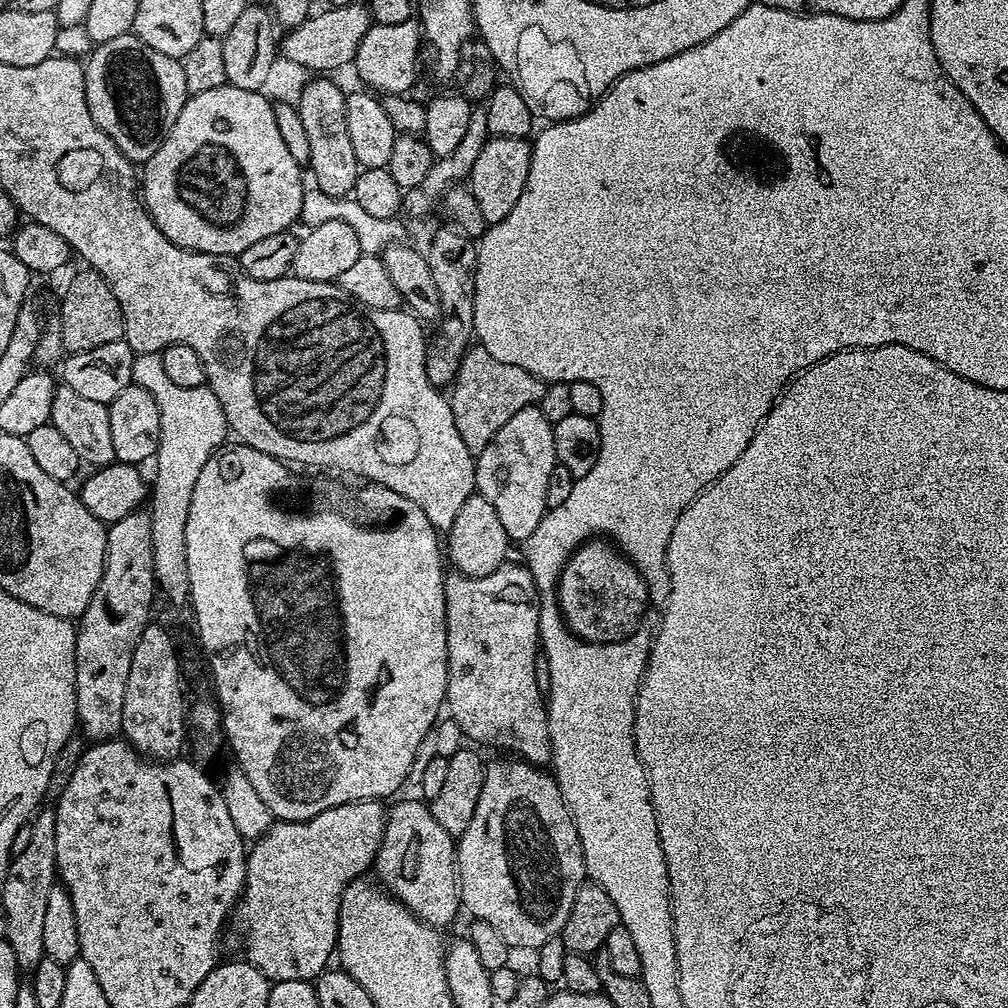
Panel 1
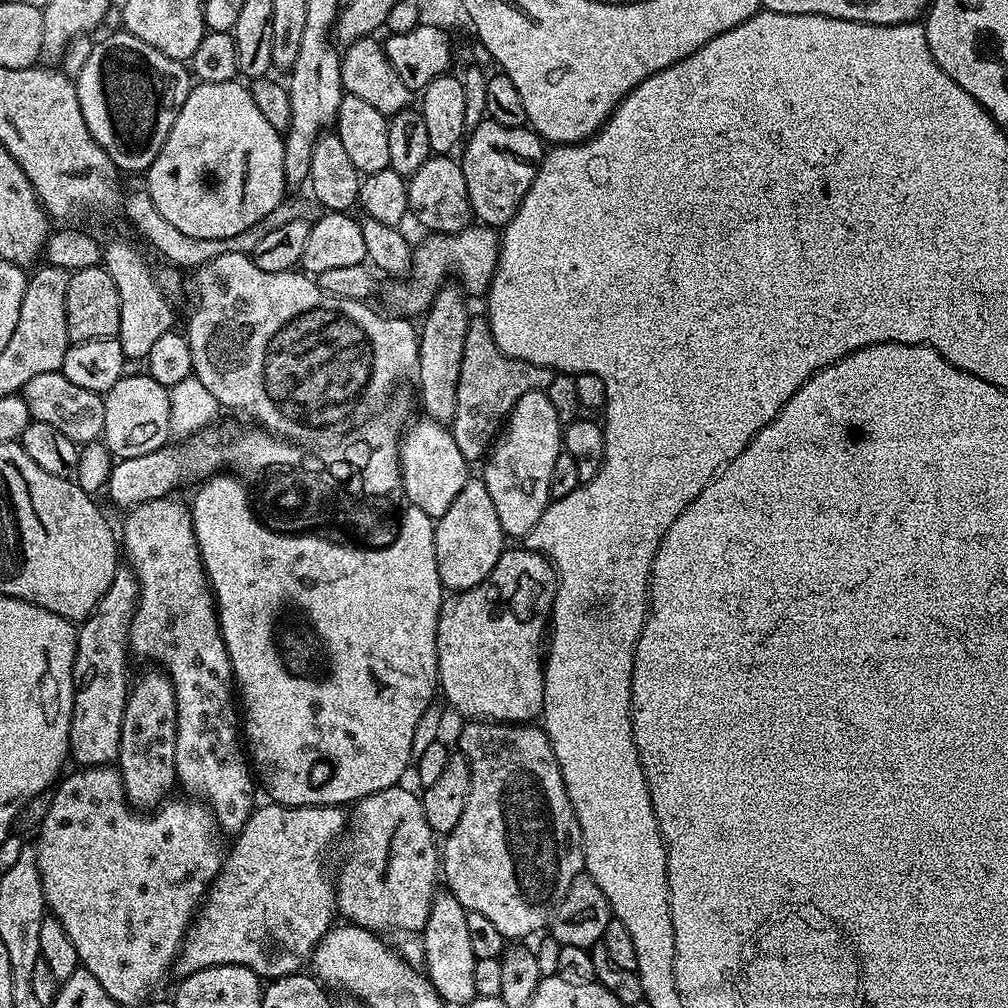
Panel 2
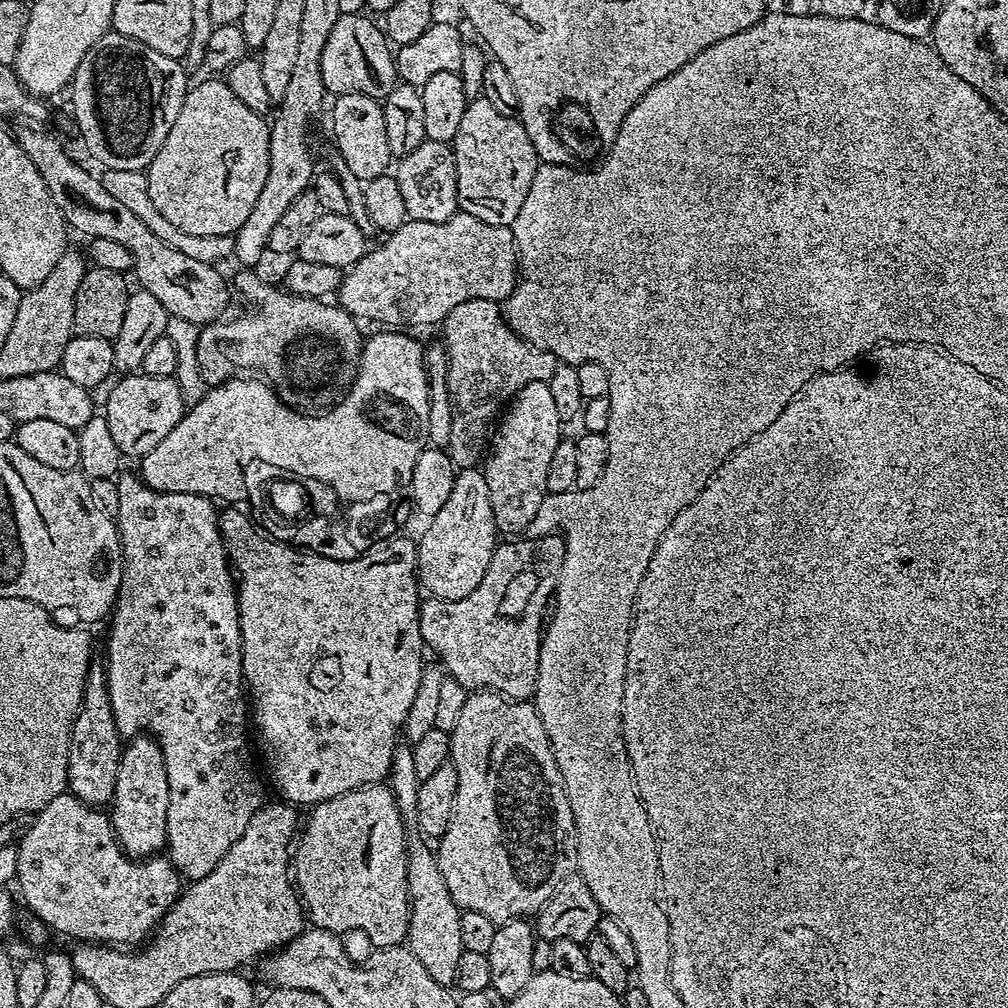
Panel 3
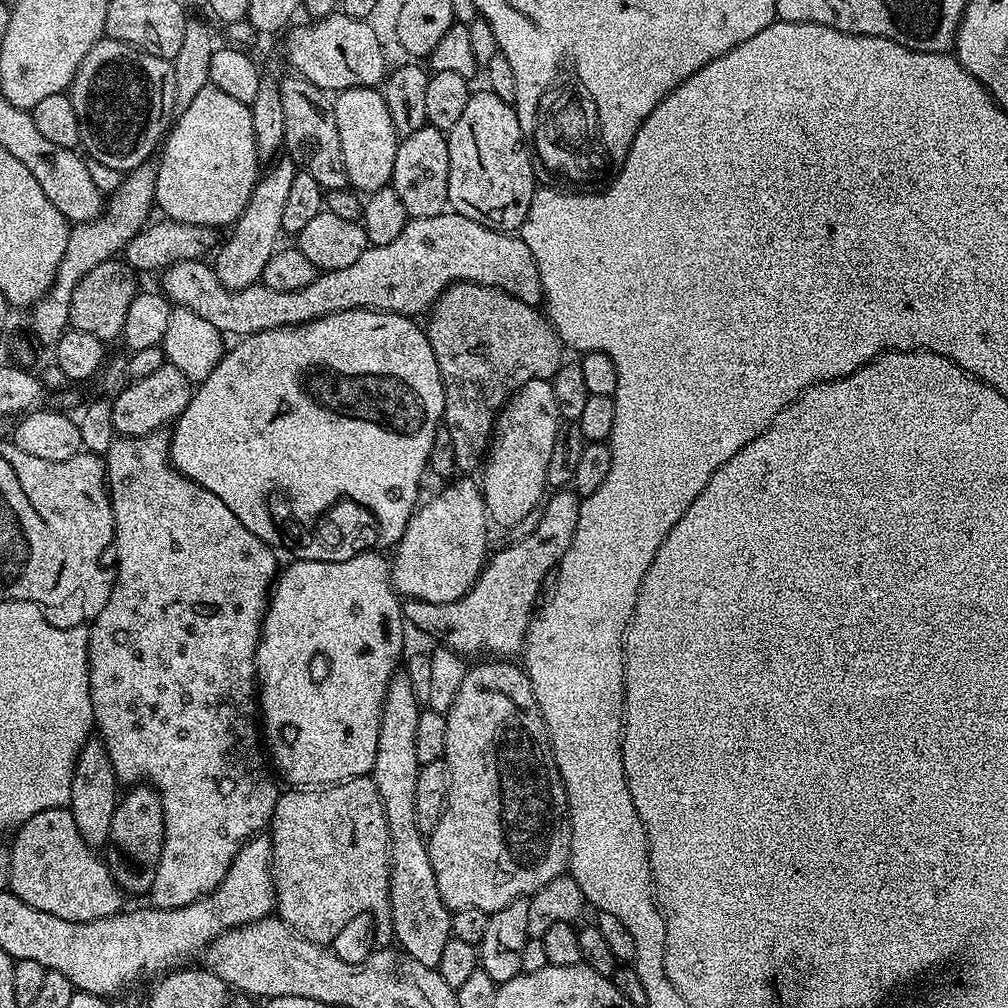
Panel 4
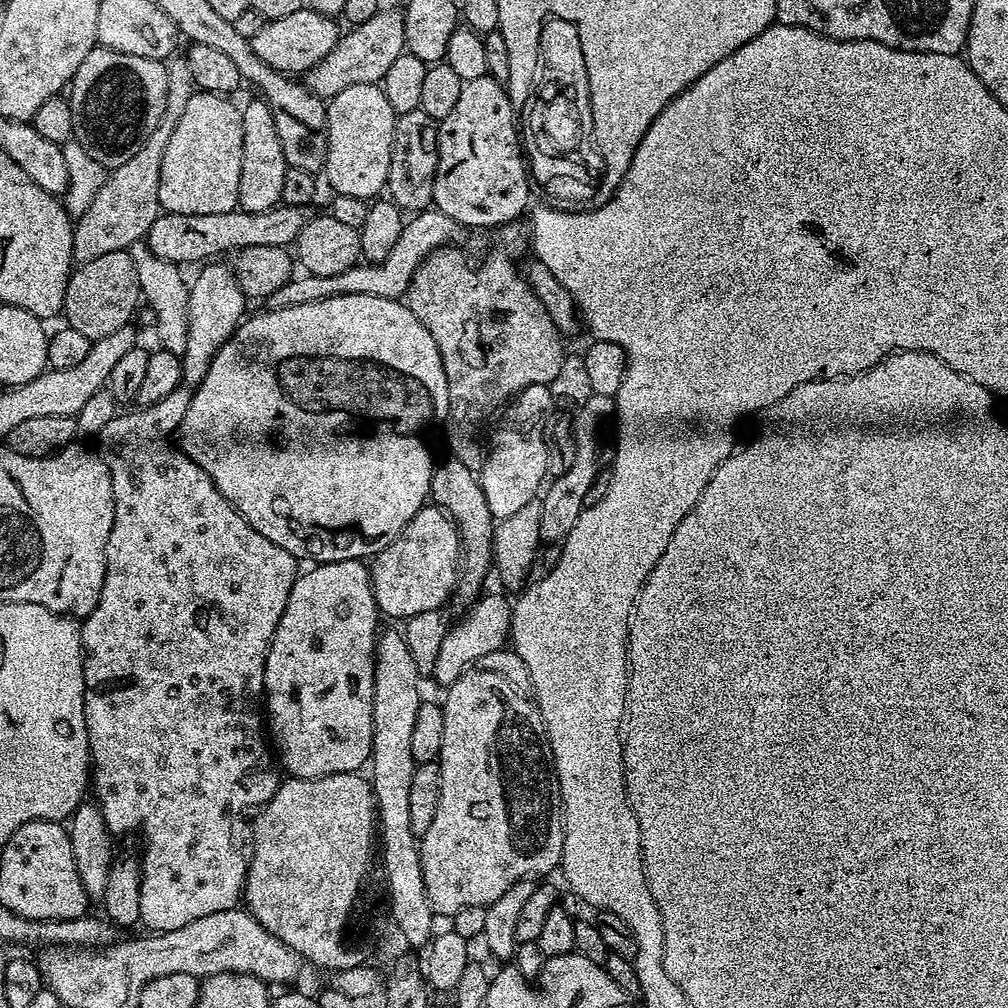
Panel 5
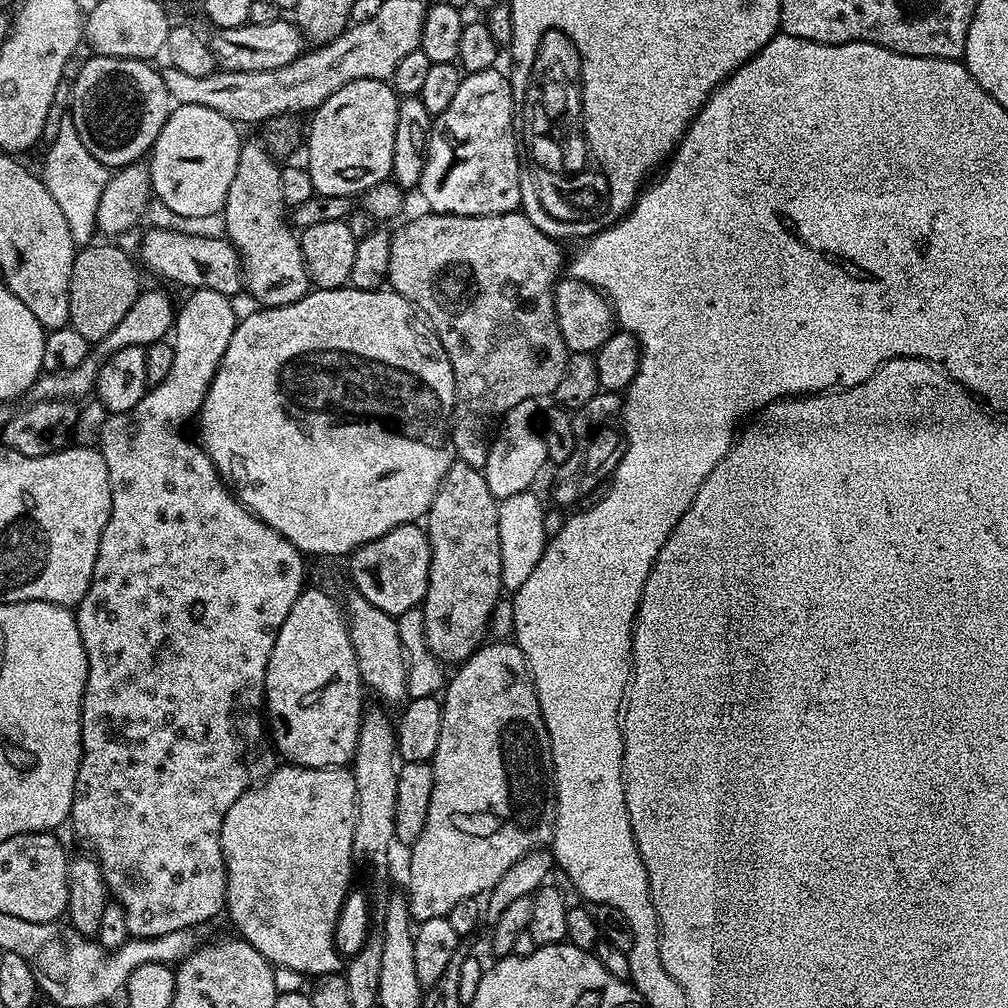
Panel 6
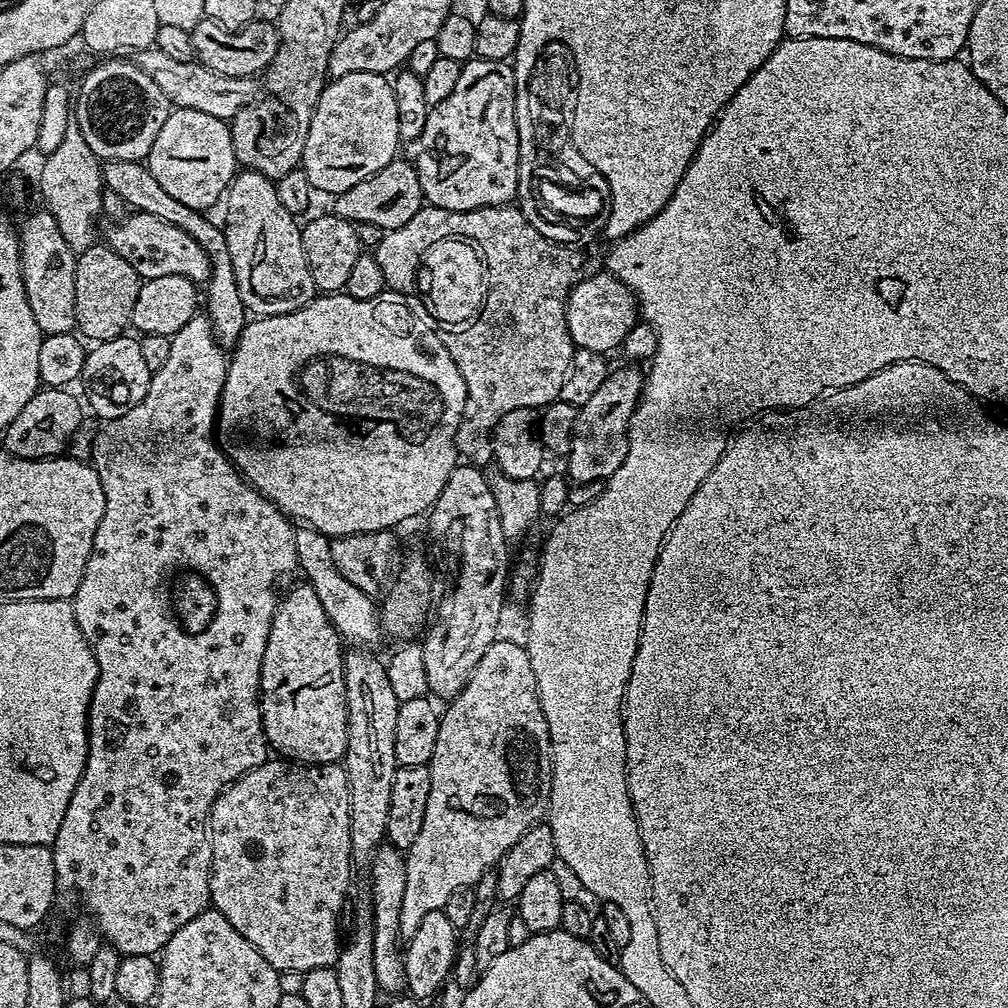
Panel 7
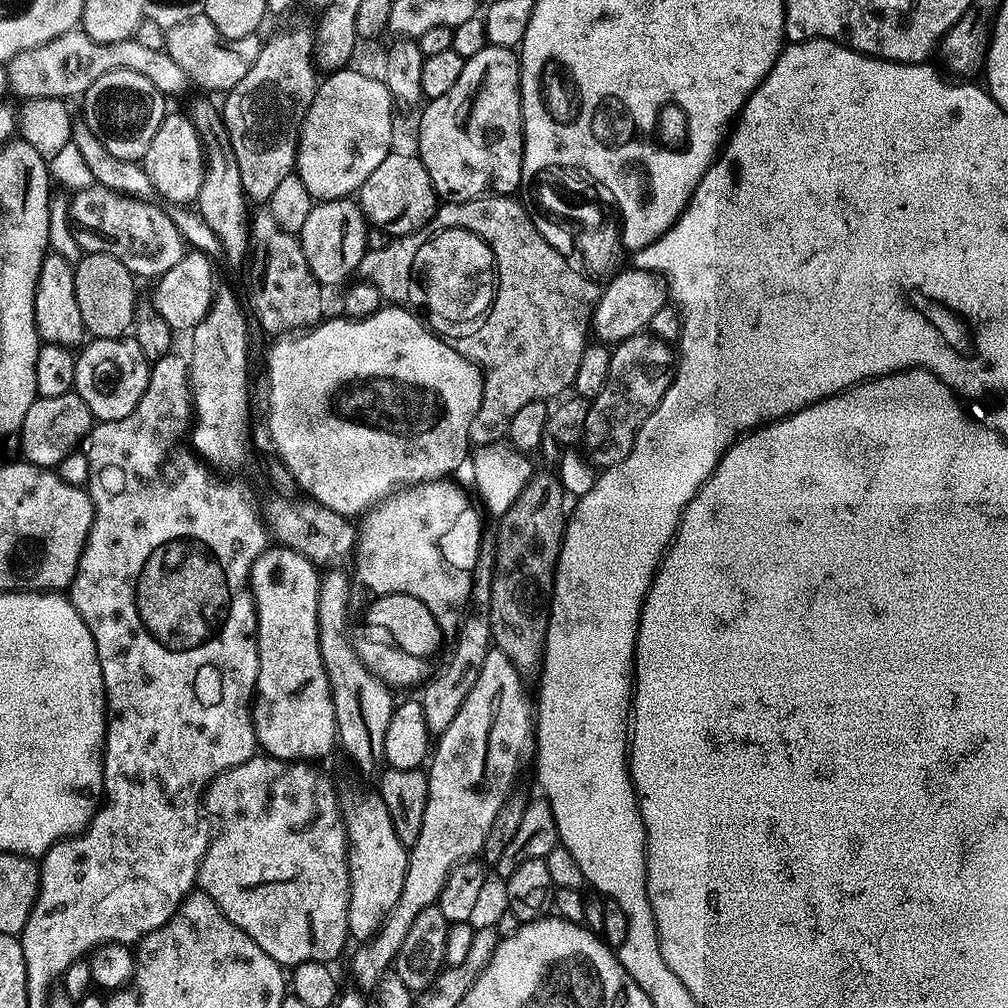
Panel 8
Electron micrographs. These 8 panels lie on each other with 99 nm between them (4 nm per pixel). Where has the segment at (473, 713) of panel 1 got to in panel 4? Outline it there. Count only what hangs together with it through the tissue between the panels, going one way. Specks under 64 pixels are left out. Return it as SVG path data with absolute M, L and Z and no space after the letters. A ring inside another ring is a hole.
M571 490L553 491L543 505L537 528L520 540L520 548L500 552L496 560L495 556L489 559L475 586L454 602L434 604L405 599L402 604L405 621L464 658L479 652L489 652L492 658L519 657L524 650L528 623L541 599L540 587L548 575L548 579L553 575L560 559L574 542L580 502L581 497Z

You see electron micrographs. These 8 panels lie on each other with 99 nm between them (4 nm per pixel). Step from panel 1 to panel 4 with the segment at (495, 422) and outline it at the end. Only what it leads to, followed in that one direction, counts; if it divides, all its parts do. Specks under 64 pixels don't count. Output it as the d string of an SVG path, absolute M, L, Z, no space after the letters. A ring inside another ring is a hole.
M457 282L445 288L426 319L428 341L434 350L434 358L444 383L442 424L450 432L457 469L461 473L472 474L486 459L486 438L491 437L496 417L507 404L509 396L531 380L551 380L560 365L565 363L566 348L539 307L522 302L500 288L487 288L481 284Z

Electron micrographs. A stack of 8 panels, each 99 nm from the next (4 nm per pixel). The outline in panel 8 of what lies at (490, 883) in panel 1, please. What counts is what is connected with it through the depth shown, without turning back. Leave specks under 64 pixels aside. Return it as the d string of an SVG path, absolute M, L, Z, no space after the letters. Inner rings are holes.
M489 648L474 690L466 694L462 710L458 710L454 722L435 741L426 768L426 818L422 818L422 834L418 834L418 842L414 842L408 854L402 894L398 894L394 910L390 910L376 935L361 943L352 958L352 972L359 989L375 989L379 985L393 967L402 942L406 942L406 934L410 934L410 926L414 926L414 918L439 901L448 875L456 865L481 855L494 820L509 803L508 791L520 755L534 744L534 704L528 701L528 692L520 679L522 673L511 658L500 648Z

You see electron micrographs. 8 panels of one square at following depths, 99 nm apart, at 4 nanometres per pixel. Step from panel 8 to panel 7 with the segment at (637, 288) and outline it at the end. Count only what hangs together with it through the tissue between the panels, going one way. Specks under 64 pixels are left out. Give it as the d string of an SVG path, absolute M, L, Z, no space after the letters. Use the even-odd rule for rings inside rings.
M601 270L597 276L587 276L576 281L568 296L566 324L570 338L577 348L611 354L623 345L626 334L638 322L636 295L607 270Z

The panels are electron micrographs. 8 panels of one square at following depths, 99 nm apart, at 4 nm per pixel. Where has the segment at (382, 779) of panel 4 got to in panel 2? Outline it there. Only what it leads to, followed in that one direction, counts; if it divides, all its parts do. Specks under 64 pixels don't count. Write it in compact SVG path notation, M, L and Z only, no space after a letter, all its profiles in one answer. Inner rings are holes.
M447 890L437 891L430 906L430 918L422 929L422 947L424 949L423 967L428 967L426 979L445 1005L460 1004L467 1006L476 997L474 986L474 949L470 946L470 937L466 927L468 913Z

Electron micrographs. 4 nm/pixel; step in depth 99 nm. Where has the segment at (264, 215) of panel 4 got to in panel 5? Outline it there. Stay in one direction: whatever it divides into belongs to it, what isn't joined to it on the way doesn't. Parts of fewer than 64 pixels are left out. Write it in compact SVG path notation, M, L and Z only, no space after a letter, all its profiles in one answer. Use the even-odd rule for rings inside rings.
M208 262L200 270L196 277L191 277L188 286L188 333L182 363L183 383L189 386L198 385L202 378L206 378L210 362L216 357L220 347L235 334L236 328L246 316L246 297L238 286L235 271L229 265L227 268L224 262Z

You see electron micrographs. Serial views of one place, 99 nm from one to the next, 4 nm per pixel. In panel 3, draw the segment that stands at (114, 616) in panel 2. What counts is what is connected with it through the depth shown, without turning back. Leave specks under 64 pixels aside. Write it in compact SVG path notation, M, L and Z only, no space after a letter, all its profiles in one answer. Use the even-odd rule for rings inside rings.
M89 663L88 681L84 683L80 712L70 730L67 791L89 806L111 805L114 786L118 782L121 751L122 737L114 726L114 714L110 710L110 694L106 686L104 664Z

